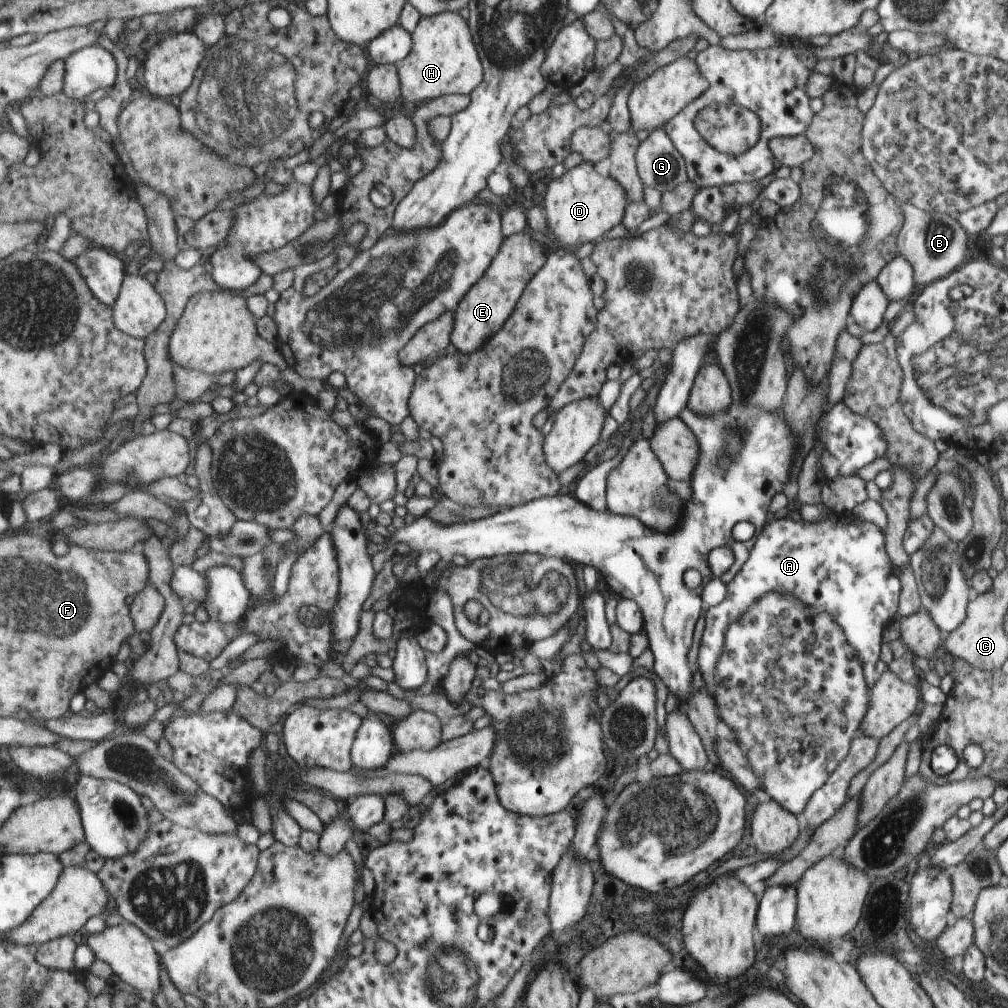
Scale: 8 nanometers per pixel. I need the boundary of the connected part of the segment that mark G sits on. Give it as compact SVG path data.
M664 127L653 130L637 148L636 164L638 174L644 186L656 188L658 192L673 191L677 186L684 185L689 180L685 158L675 146L673 139Z

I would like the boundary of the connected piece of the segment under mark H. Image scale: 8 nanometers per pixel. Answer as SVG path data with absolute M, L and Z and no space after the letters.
M444 11L422 18L416 30L413 50L397 64L401 96L408 102L424 102L446 94L471 94L483 81L484 67L467 23L460 13Z

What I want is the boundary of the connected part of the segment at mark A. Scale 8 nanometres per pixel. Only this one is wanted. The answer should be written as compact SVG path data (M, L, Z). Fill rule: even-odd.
M832 510L827 517L816 522L808 522L797 515L776 515L774 520L757 533L749 560L742 565L741 572L732 581L726 581L726 598L720 604L710 607L704 616L705 628L697 666L707 684L707 691L713 696L717 685L717 662L725 648L726 629L738 617L742 617L757 598L770 591L793 594L805 605L828 611L845 630L847 641L857 650L863 662L867 683L872 687L878 680L876 662L880 658L882 632L886 624L896 616L896 610L899 610L900 581L896 574L892 574L892 561L887 550L884 550L884 534L870 521L861 520L852 513L835 513Z

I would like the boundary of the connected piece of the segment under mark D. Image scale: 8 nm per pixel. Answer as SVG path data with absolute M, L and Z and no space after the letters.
M584 161L559 178L553 178L542 204L548 227L556 236L554 246L572 249L573 246L580 247L586 242L598 240L625 218L626 202L625 188L614 177L600 175L591 162Z

